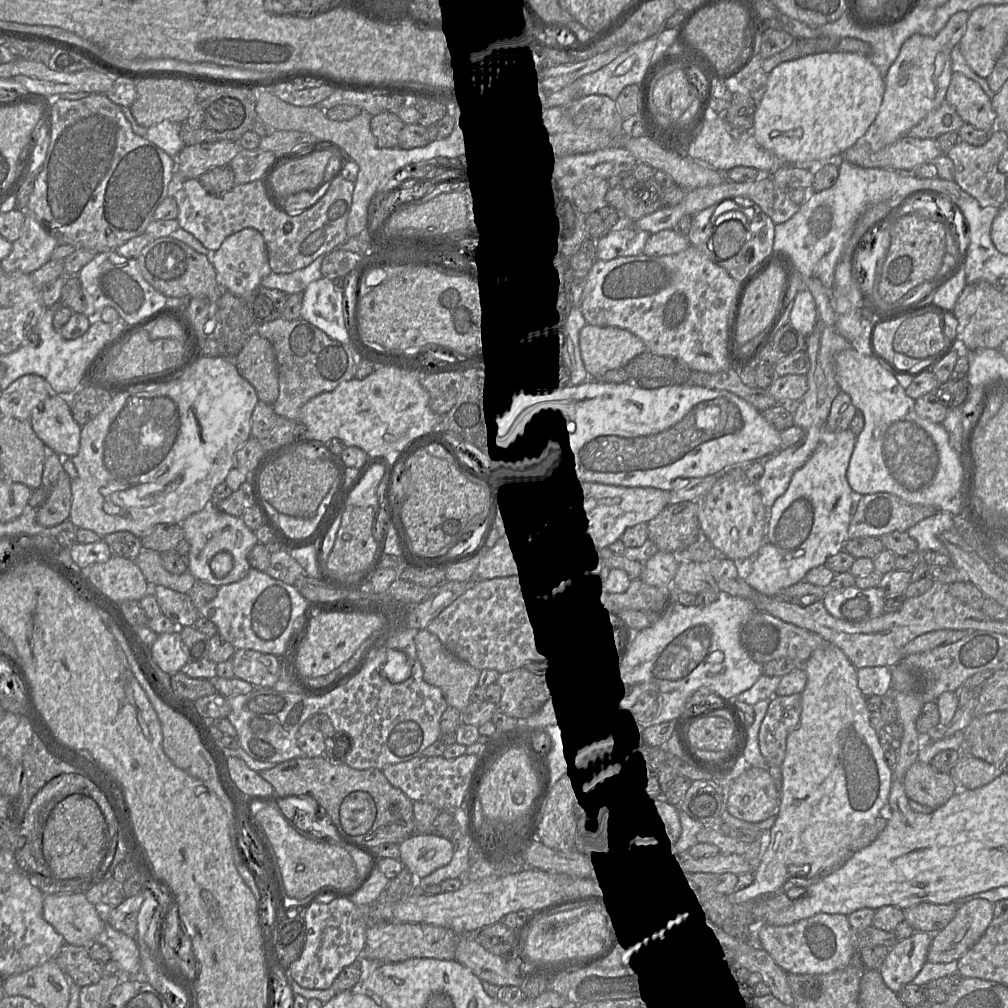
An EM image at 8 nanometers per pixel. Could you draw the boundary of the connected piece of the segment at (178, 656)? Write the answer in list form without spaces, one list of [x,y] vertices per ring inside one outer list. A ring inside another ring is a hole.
[[[179,632],[158,635],[149,649],[161,670],[170,675],[180,672],[181,668],[189,662]]]

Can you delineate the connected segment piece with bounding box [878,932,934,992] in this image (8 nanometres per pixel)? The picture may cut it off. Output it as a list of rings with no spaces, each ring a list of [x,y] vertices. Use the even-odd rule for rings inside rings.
[[[917,932],[895,943],[878,969],[884,985],[893,992],[903,989],[924,966],[934,934]]]

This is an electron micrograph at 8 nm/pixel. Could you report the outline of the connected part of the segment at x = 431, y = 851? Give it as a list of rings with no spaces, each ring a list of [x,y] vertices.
[[[413,834],[399,844],[399,850],[404,868],[421,879],[450,862],[454,845],[438,834]]]

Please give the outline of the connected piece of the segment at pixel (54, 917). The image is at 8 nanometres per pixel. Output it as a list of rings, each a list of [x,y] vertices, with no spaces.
[[[85,893],[44,895],[43,917],[64,938],[65,943],[86,948],[96,942],[107,925]]]

